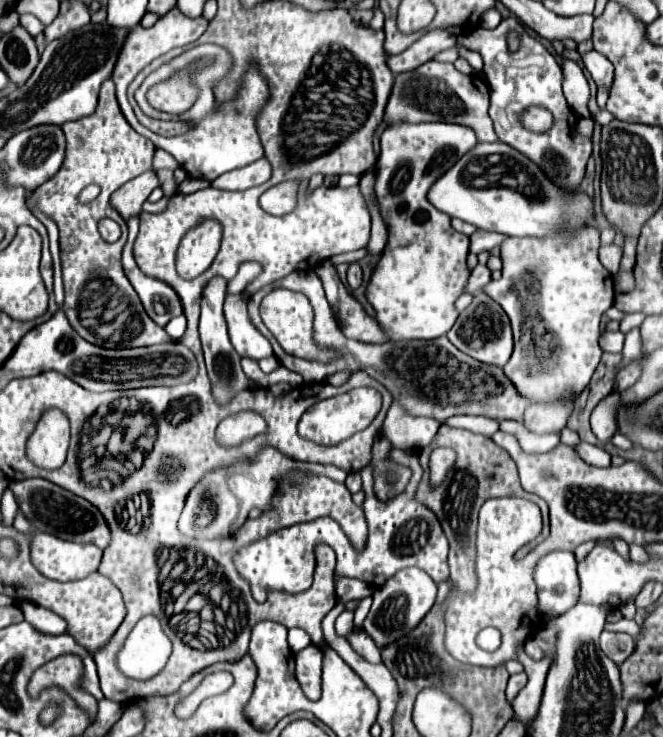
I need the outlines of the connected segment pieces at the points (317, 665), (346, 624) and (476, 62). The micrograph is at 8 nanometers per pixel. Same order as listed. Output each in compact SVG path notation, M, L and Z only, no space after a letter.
M310 645L296 653L296 677L304 689L304 695L317 701L322 693L322 649Z
M344 611L338 619L336 619L336 631L338 635L348 635L354 629L354 613L352 611Z
M460 49L460 57L464 57L476 71L482 71L482 57L480 57L480 53L470 51L470 49Z

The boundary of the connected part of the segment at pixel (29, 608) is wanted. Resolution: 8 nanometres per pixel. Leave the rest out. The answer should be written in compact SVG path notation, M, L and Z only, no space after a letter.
M27 600L21 602L20 608L24 614L24 619L36 631L46 633L46 635L62 635L66 631L66 621L62 621L62 617L58 617L56 613Z

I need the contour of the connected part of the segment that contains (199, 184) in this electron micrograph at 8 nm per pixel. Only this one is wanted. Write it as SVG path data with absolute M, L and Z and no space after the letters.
M184 179L178 187L180 193L194 193L194 191L200 191L200 189L206 189L210 187L210 181L206 179Z

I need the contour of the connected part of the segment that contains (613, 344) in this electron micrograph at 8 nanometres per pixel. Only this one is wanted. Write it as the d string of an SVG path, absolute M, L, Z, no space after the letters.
M604 331L600 337L600 347L608 353L620 353L624 345L624 335L620 331Z

